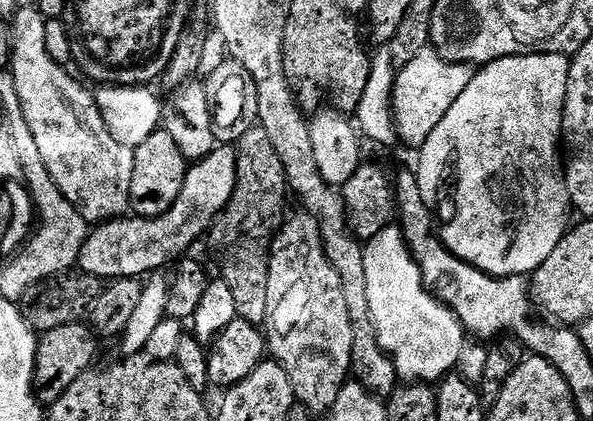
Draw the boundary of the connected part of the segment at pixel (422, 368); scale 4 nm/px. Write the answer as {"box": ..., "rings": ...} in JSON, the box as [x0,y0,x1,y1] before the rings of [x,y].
{"box":[364,223,468,383],"rings":[[[391,223],[387,229],[380,231],[380,235],[365,242],[364,279],[368,307],[378,342],[382,350],[394,361],[399,378],[406,383],[437,383],[447,373],[455,372],[460,359],[460,351],[464,351],[464,347],[468,344],[468,334],[458,322],[458,315],[453,308],[435,296],[431,290],[431,294],[426,290],[427,278],[418,260],[406,246],[406,237],[397,224]]]}

